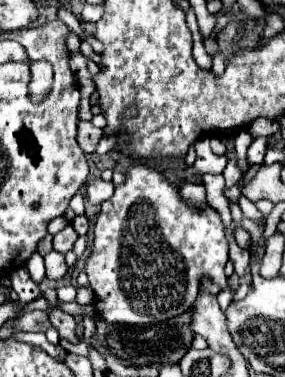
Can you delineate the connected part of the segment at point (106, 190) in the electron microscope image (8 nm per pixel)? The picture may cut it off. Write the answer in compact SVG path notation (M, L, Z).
M90 180L88 184L86 184L86 198L94 204L94 206L98 206L98 204L102 204L104 200L108 200L110 196L114 194L114 184L112 182L104 182L104 180Z

